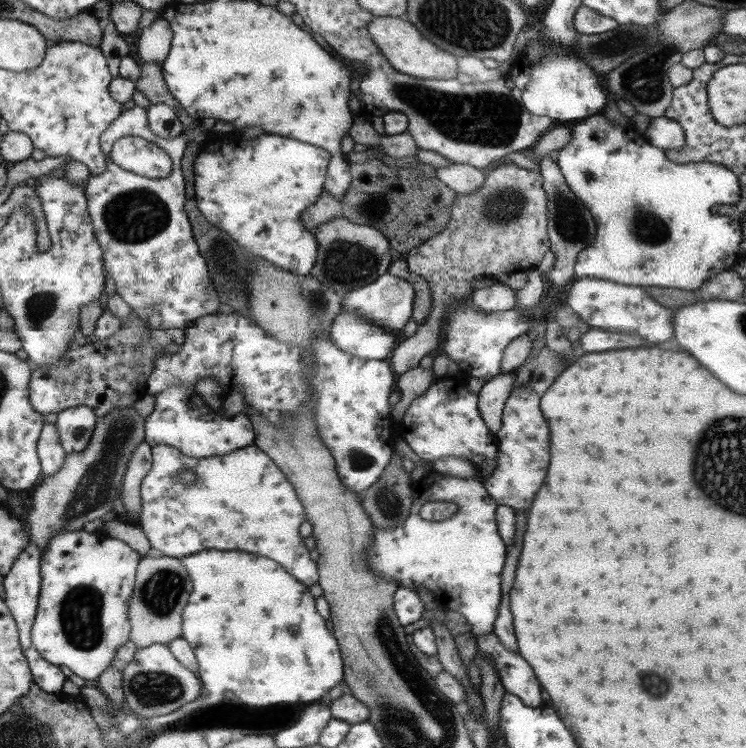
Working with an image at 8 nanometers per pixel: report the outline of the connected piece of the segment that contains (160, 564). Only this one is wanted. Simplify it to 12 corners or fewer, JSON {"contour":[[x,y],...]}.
{"contour":[[142,556],[129,642],[181,638],[193,579],[182,559]]}

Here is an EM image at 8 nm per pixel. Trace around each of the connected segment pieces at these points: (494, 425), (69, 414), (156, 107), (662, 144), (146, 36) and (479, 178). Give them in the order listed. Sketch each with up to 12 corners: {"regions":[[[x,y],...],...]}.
{"regions":[[[516,373],[498,374],[480,390],[480,413],[496,435]],[[90,406],[58,413],[66,454],[82,452],[98,416]],[[150,104],[150,131],[163,140],[184,135],[176,110]],[[654,118],[646,139],[662,150],[685,146],[681,123]],[[164,17],[144,27],[137,42],[144,63],[164,64],[173,32]],[[462,163],[434,168],[457,195],[475,194],[486,178]]]}

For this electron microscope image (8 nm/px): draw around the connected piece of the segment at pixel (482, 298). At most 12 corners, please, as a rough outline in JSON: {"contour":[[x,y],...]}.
{"contour":[[497,282],[476,289],[471,300],[482,312],[512,310],[518,294]]}

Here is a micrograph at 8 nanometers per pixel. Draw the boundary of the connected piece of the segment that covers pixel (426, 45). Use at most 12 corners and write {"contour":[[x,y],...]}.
{"contour":[[374,15],[369,32],[402,74],[456,79],[456,55],[404,17]]}

